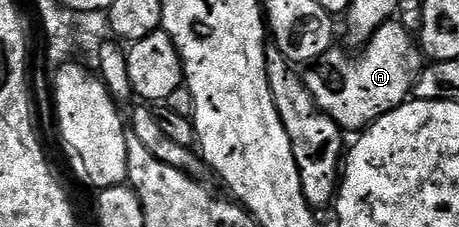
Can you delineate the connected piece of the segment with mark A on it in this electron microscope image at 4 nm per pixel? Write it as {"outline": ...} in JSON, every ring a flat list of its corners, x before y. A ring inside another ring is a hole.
{"outline":[[398,21,384,23,357,59,333,49,303,72,304,84,317,105,345,132,363,132,413,94,426,59,414,38]]}

